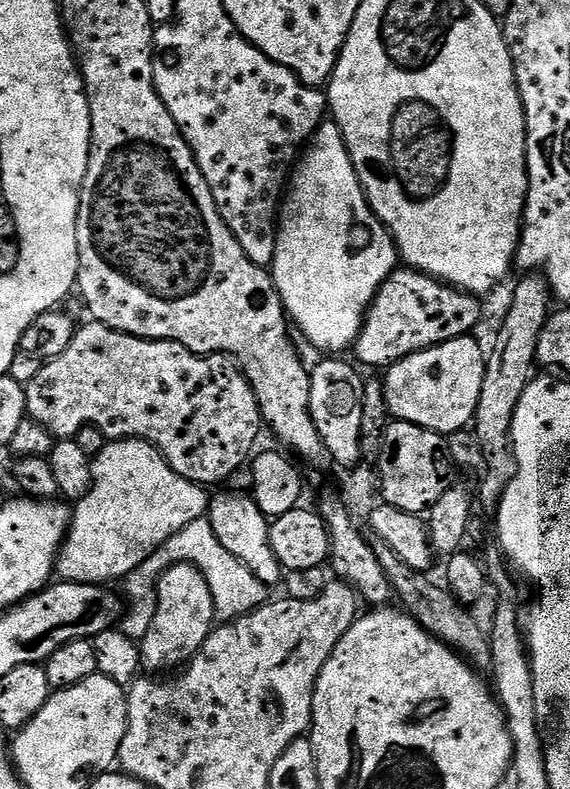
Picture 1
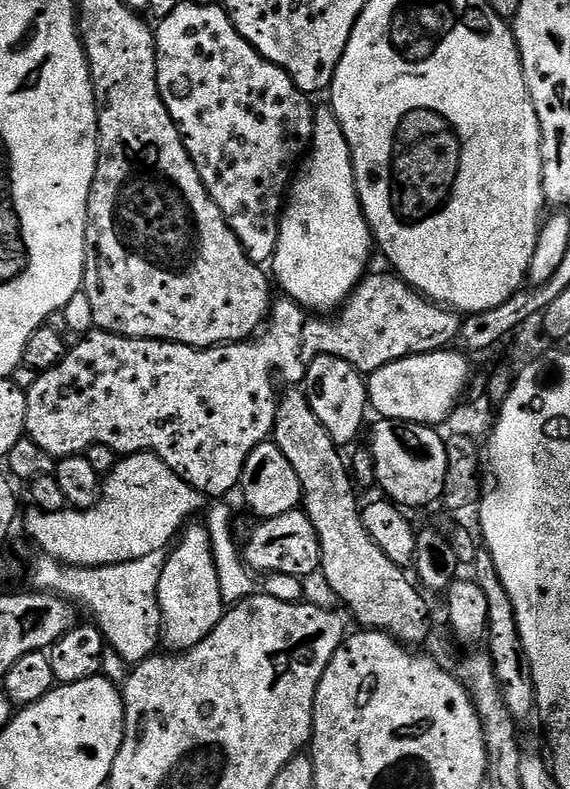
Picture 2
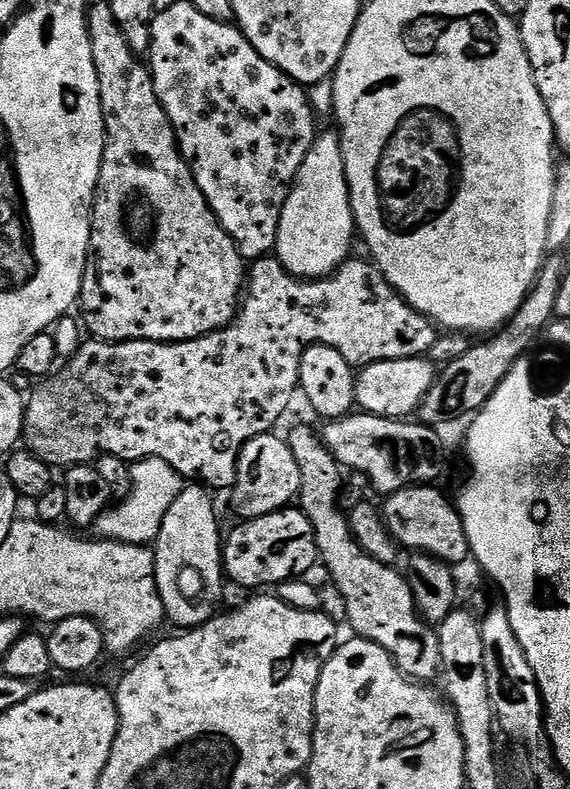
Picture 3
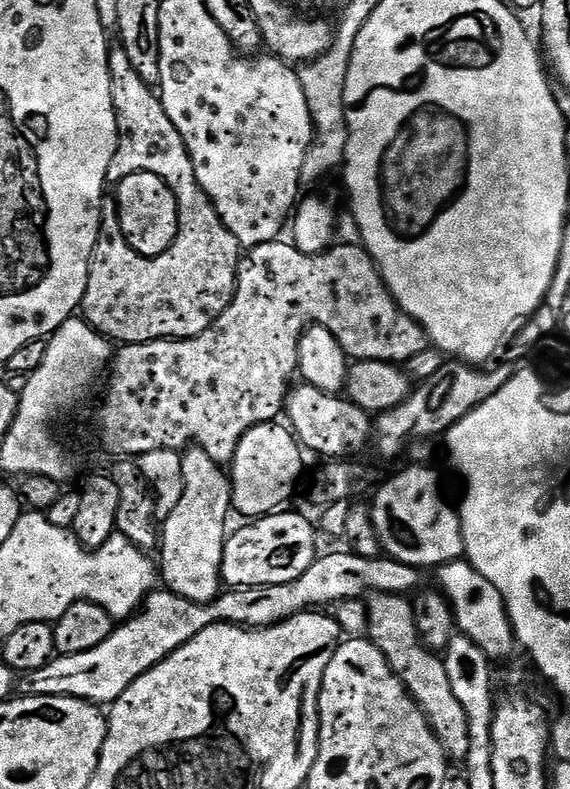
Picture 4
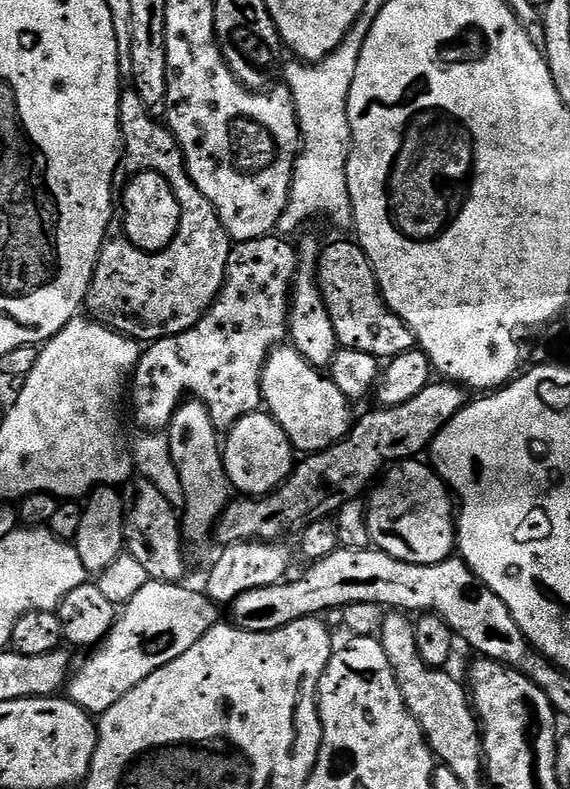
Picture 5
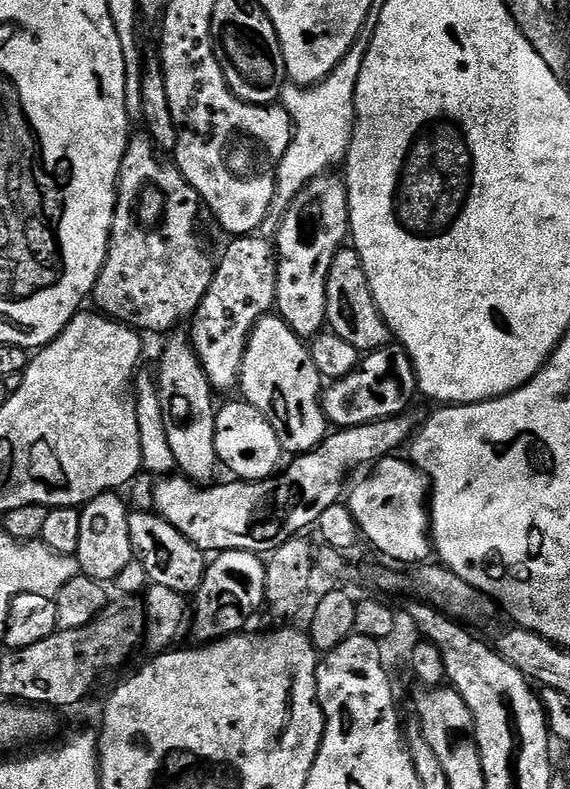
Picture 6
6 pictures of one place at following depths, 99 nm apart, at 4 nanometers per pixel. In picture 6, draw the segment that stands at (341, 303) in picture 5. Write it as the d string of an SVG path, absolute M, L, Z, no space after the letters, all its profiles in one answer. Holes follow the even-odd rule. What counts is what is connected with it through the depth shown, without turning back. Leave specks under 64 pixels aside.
M351 246L341 248L330 266L327 327L346 342L350 342L350 346L357 348L361 354L385 348L394 340L392 331L374 302L374 294L370 290L370 282L364 273L360 256Z

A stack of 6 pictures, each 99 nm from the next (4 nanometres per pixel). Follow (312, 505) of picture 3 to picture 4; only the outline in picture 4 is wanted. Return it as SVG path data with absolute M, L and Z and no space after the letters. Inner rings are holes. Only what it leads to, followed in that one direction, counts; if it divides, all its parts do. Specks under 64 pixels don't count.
M378 592L367 601L367 609L367 639L371 640L377 650L388 659L392 673L403 684L412 701L424 712L428 725L444 747L445 754L453 761L464 762L470 743L466 713L453 693L453 687L450 686L443 659L431 648L426 647L418 634L413 601L411 599L408 601L408 598L400 594Z

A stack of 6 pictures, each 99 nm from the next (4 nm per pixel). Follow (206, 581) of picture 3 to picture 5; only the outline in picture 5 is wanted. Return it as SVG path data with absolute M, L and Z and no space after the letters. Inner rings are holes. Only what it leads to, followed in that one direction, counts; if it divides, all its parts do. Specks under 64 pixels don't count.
M195 398L181 403L168 423L166 435L170 442L170 458L178 470L178 478L184 491L182 503L182 532L189 541L204 540L213 535L216 521L230 503L230 485L224 469L222 440L206 410L206 406Z

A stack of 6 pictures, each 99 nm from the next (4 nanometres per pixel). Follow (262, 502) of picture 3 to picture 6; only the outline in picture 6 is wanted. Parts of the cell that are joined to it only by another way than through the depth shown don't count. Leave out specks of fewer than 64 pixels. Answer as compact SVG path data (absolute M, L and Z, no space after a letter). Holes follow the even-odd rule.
M239 403L228 404L225 408L223 405L216 413L214 446L216 447L217 461L223 467L225 464L236 475L233 477L244 482L268 480L275 477L281 467L280 456L282 457L278 434L270 426L267 418L253 404Z

